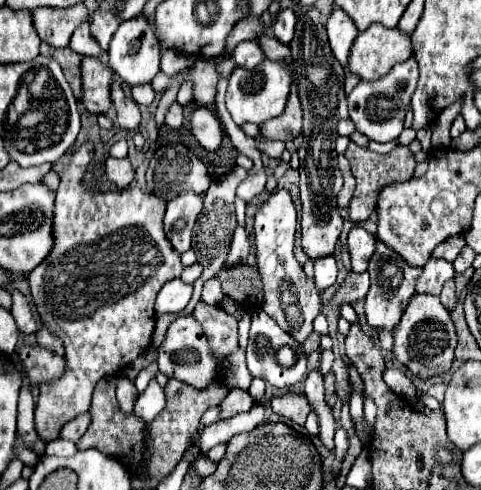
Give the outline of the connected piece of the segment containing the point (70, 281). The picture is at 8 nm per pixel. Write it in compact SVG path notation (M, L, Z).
M77 146L71 160L61 172L61 184L55 200L55 244L51 254L29 274L31 296L43 324L63 340L65 372L59 380L41 382L35 406L35 430L43 442L59 438L65 422L89 410L93 388L101 378L119 374L139 354L149 350L155 328L153 302L157 292L171 278L183 272L181 254L171 246L163 232L163 214L167 200L145 192L141 188L127 188L121 192L95 192L83 186L83 176L91 164L91 152Z

